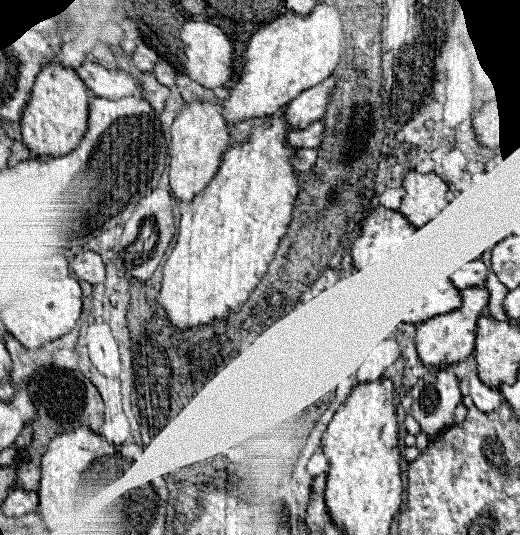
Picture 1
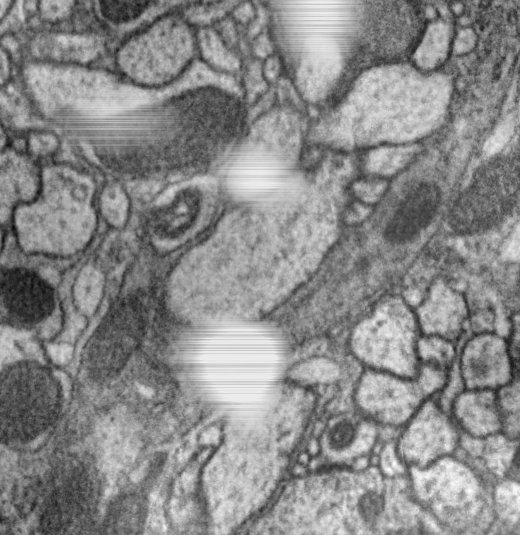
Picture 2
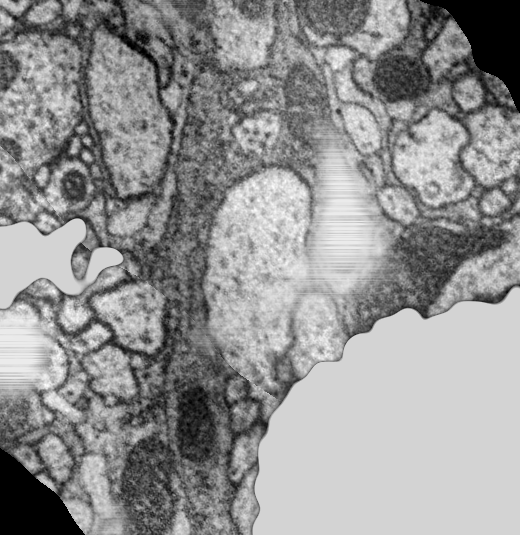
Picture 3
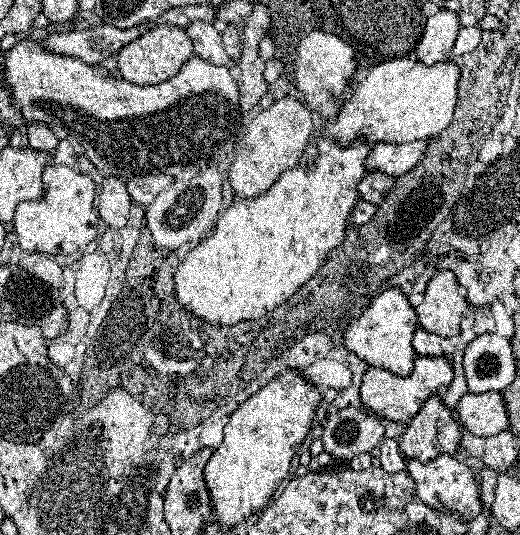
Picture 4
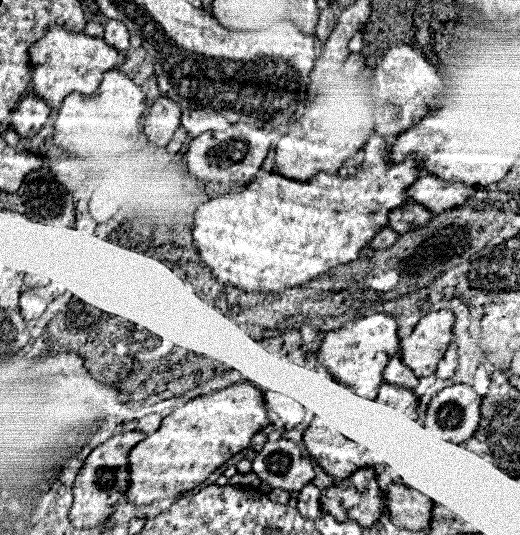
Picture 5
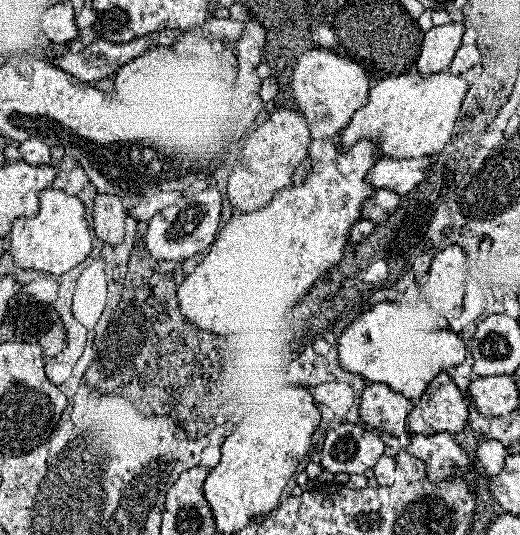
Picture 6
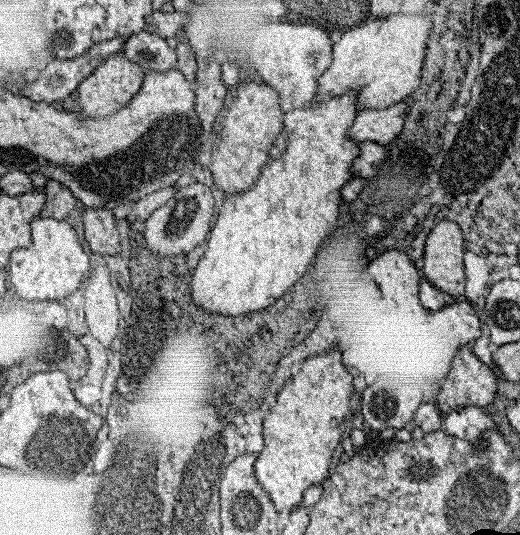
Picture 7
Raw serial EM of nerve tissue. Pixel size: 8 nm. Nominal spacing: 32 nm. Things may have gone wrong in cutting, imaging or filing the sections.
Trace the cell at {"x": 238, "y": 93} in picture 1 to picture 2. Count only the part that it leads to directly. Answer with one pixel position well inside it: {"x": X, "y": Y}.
{"x": 393, "y": 103}

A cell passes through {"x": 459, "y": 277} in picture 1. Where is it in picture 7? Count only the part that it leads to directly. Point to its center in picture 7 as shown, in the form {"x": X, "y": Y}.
{"x": 433, "y": 299}

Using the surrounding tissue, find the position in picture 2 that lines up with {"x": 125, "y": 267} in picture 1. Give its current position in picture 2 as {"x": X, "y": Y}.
{"x": 146, "y": 229}

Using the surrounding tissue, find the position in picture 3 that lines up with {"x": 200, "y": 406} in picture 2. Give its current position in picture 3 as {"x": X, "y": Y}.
{"x": 199, "y": 110}

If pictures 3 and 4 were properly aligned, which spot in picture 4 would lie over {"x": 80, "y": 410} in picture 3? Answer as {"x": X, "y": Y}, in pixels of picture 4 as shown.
{"x": 490, "y": 301}

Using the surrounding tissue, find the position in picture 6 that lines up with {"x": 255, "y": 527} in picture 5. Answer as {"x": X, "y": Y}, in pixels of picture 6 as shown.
{"x": 344, "y": 521}

